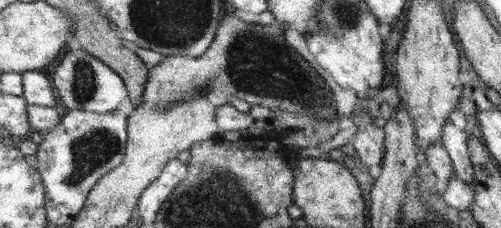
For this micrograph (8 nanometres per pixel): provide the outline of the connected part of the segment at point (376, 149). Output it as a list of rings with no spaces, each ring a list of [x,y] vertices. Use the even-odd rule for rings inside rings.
[[[369,112],[361,113],[361,116],[355,116],[352,123],[359,127],[359,131],[352,140],[352,146],[355,148],[358,157],[365,166],[382,166],[385,160],[386,134],[384,128],[379,128],[373,122],[374,116]]]

